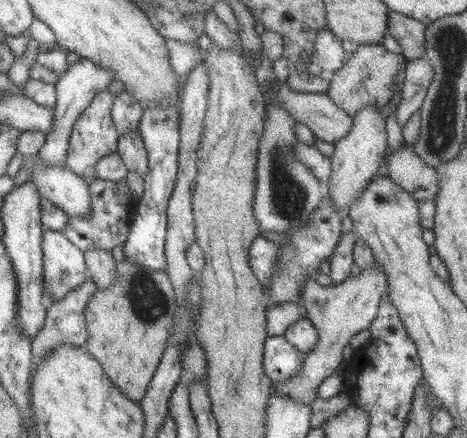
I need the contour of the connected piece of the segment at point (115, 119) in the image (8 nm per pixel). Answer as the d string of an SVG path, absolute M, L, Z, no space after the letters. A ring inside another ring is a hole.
M125 91L112 99L110 116L119 136L125 132L137 132L142 113L141 106Z

